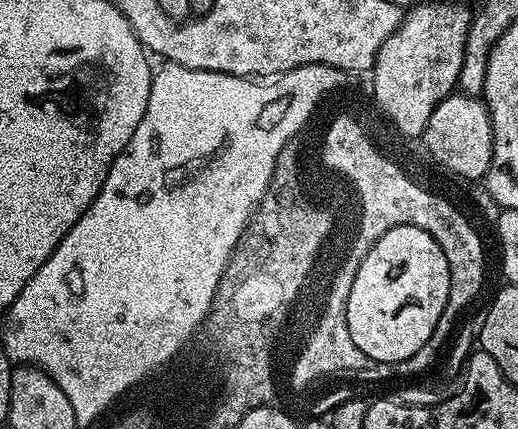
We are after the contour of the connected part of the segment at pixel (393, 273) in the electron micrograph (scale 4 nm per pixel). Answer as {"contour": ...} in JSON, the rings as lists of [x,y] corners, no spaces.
{"contour":[[[396,226],[387,232],[383,232],[383,236],[379,236],[379,240],[374,242],[373,247],[363,257],[363,262],[359,264],[358,272],[355,273],[354,284],[351,285],[350,296],[346,300],[346,318],[347,328],[350,329],[351,338],[358,345],[359,350],[369,357],[370,363],[375,362],[399,362],[407,361],[407,359],[419,348],[431,339],[431,334],[435,332],[435,324],[447,308],[447,300],[449,299],[449,265],[447,264],[447,256],[443,256],[443,248],[439,248],[437,241],[433,239],[427,232],[423,232],[423,228],[415,228],[414,226]]]}

